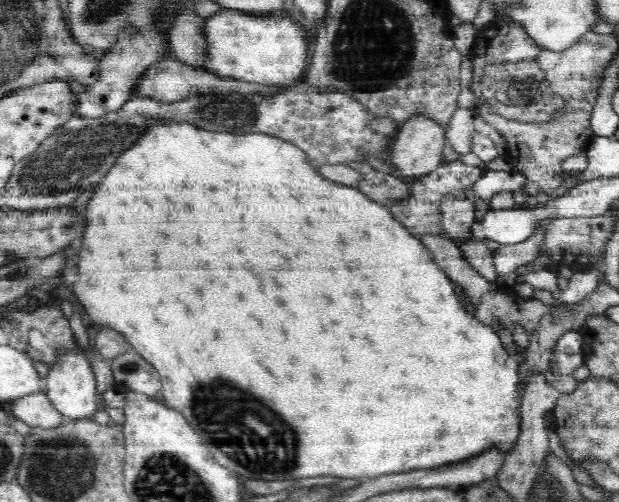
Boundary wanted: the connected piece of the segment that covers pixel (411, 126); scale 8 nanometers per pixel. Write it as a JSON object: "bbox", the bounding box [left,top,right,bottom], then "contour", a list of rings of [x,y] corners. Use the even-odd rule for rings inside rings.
{"bbox":[391,115,445,176],"contour":[[[415,115],[399,125],[391,162],[403,176],[425,176],[442,161],[445,132],[427,115]]]}

